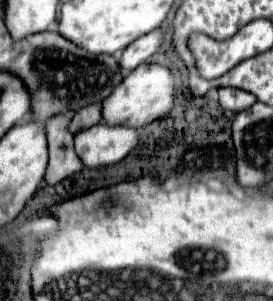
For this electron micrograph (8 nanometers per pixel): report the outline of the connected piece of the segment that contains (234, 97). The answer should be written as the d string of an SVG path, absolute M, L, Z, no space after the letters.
M221 88L219 90L219 102L223 106L223 110L229 110L229 112L241 112L245 108L251 108L253 102L257 102L257 96L249 94L249 92L243 92L239 88Z

